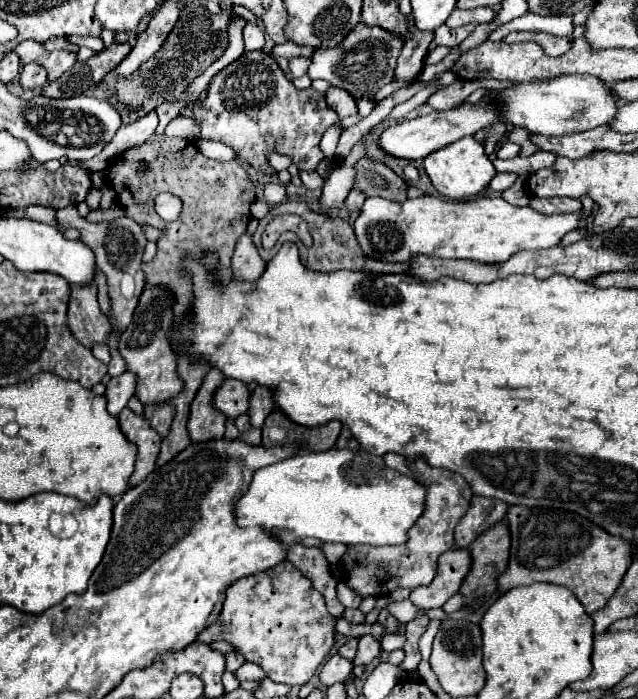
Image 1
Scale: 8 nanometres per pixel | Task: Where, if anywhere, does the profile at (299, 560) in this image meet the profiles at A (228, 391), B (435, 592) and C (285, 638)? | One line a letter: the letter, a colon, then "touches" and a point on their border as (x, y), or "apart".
A: apart
B: apart
C: touches (312, 585)

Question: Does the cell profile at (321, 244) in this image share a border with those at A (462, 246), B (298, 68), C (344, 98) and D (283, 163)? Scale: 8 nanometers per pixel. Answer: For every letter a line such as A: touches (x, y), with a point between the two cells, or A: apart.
A: touches (358, 242)
B: apart
C: apart
D: apart

